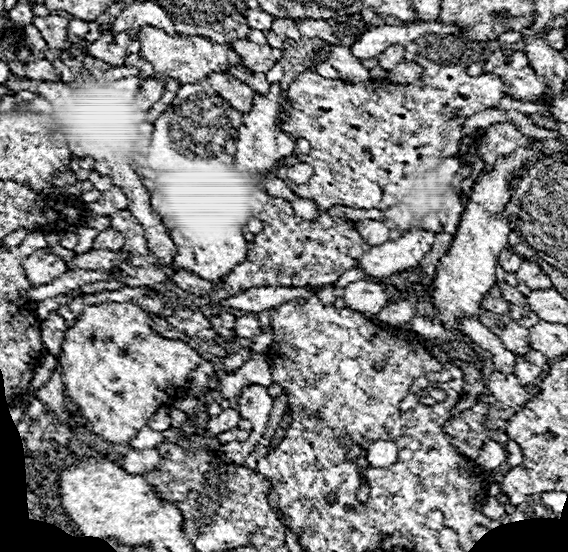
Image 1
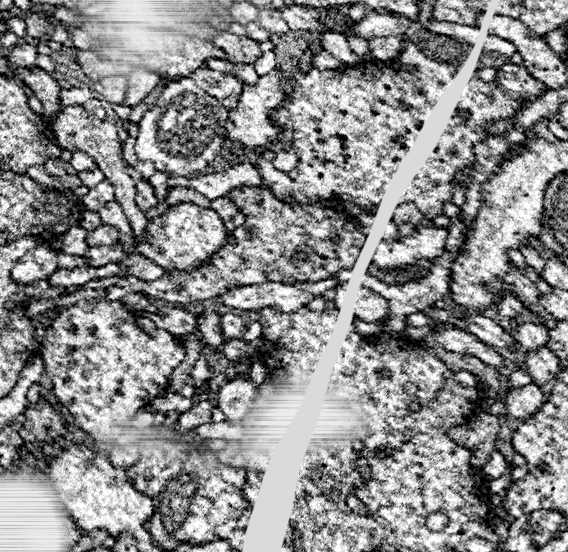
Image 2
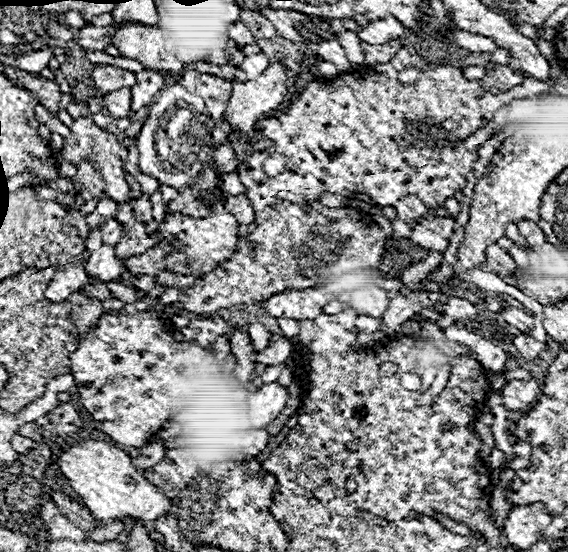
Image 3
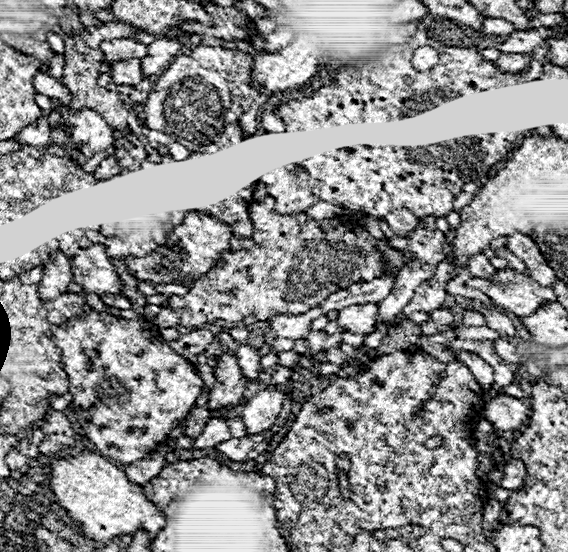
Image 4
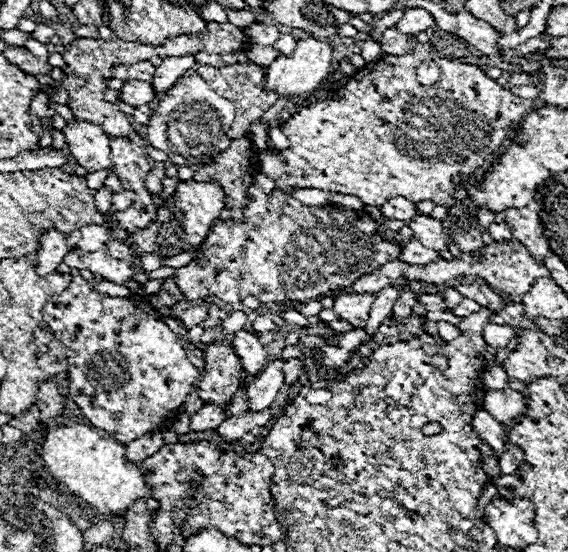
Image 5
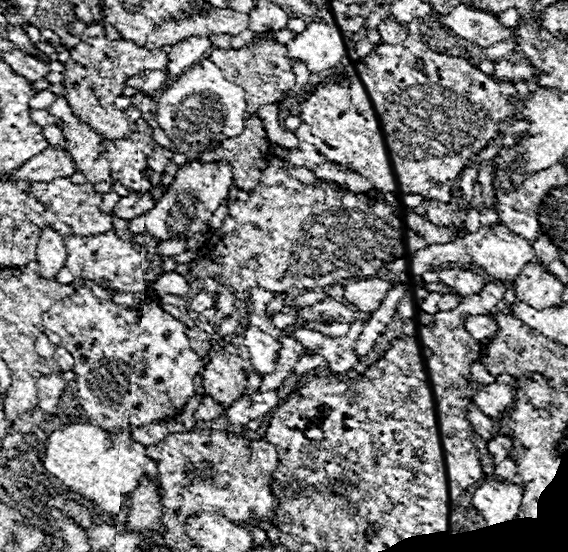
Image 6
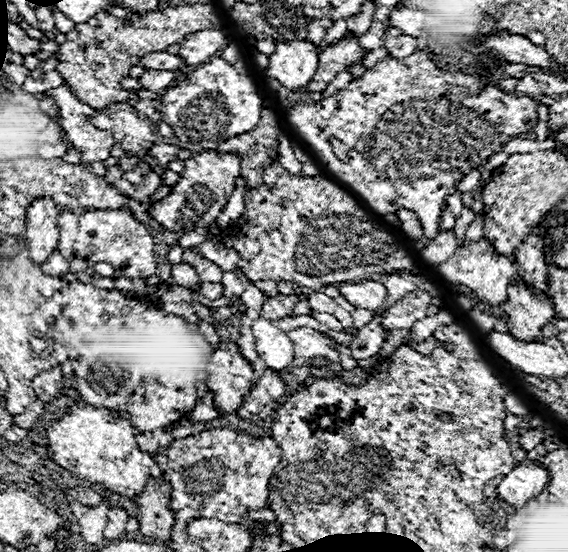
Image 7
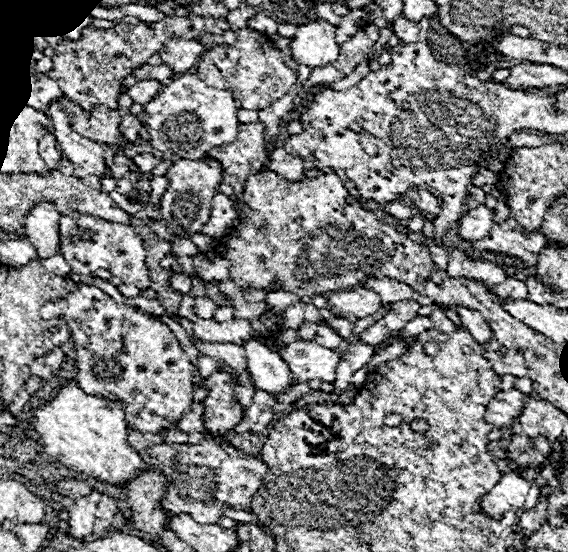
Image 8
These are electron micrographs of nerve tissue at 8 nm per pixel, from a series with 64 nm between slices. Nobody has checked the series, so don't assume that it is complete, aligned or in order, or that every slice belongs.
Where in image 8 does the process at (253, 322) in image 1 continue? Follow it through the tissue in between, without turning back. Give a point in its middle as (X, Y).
(270, 374)

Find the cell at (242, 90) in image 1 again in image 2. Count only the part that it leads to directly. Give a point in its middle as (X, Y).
(226, 88)

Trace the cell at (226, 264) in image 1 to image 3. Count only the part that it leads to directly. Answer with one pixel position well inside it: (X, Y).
(203, 237)

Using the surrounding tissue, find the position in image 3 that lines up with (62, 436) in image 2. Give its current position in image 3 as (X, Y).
(83, 437)

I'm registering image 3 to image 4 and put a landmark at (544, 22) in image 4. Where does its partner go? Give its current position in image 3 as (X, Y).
(533, 38)

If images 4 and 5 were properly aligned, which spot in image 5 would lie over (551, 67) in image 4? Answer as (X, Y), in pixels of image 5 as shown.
(555, 87)

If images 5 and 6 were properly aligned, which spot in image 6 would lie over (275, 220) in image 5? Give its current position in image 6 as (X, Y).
(285, 208)

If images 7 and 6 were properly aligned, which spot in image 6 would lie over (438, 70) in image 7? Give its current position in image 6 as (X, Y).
(428, 53)

